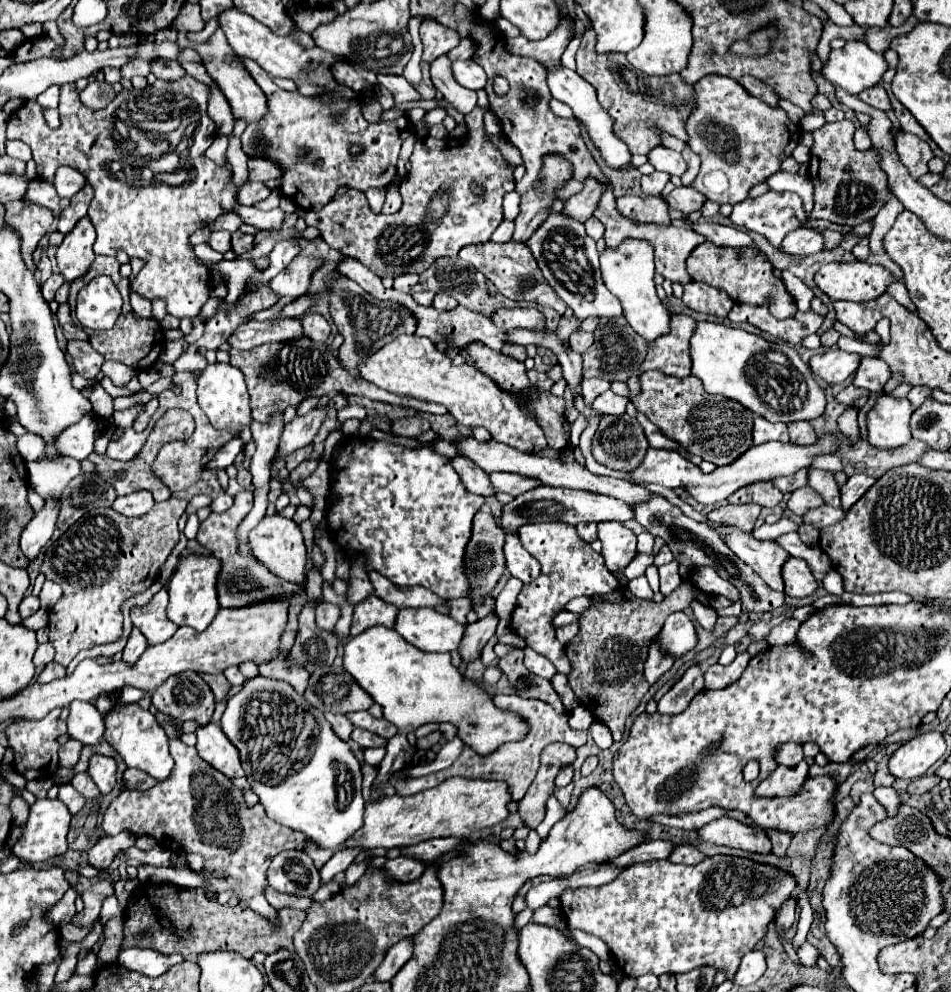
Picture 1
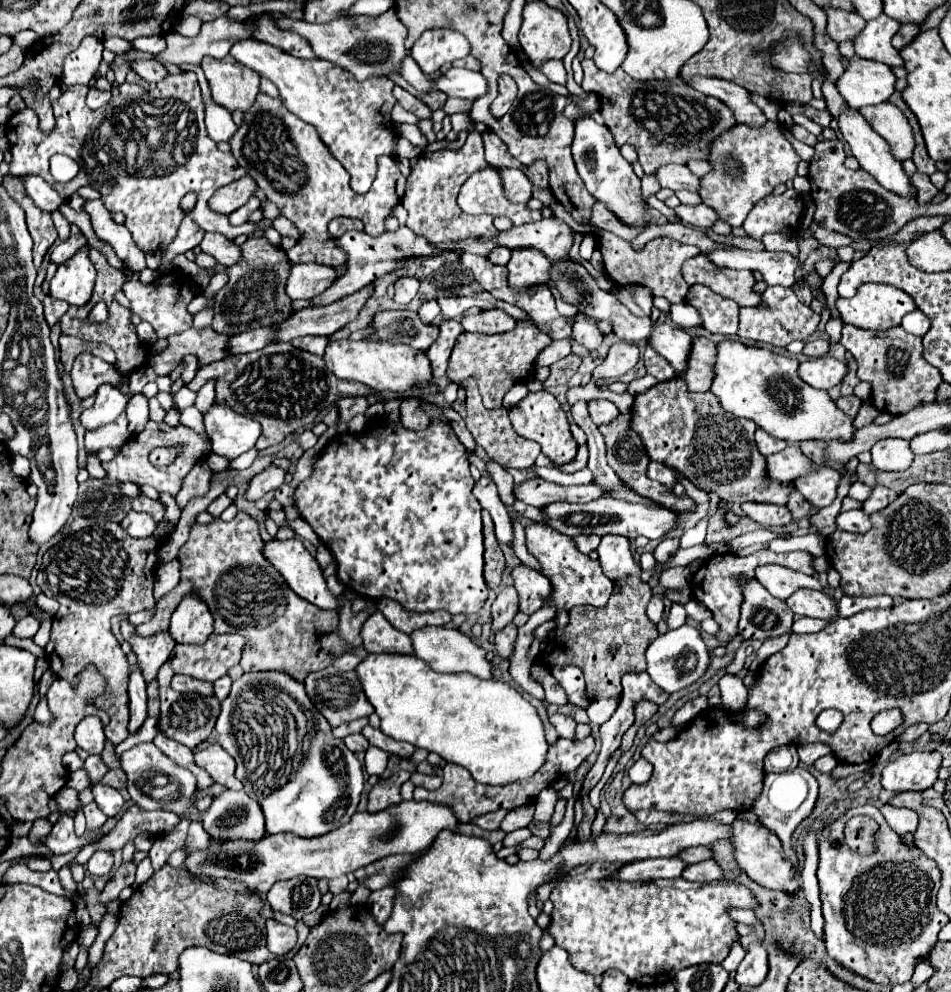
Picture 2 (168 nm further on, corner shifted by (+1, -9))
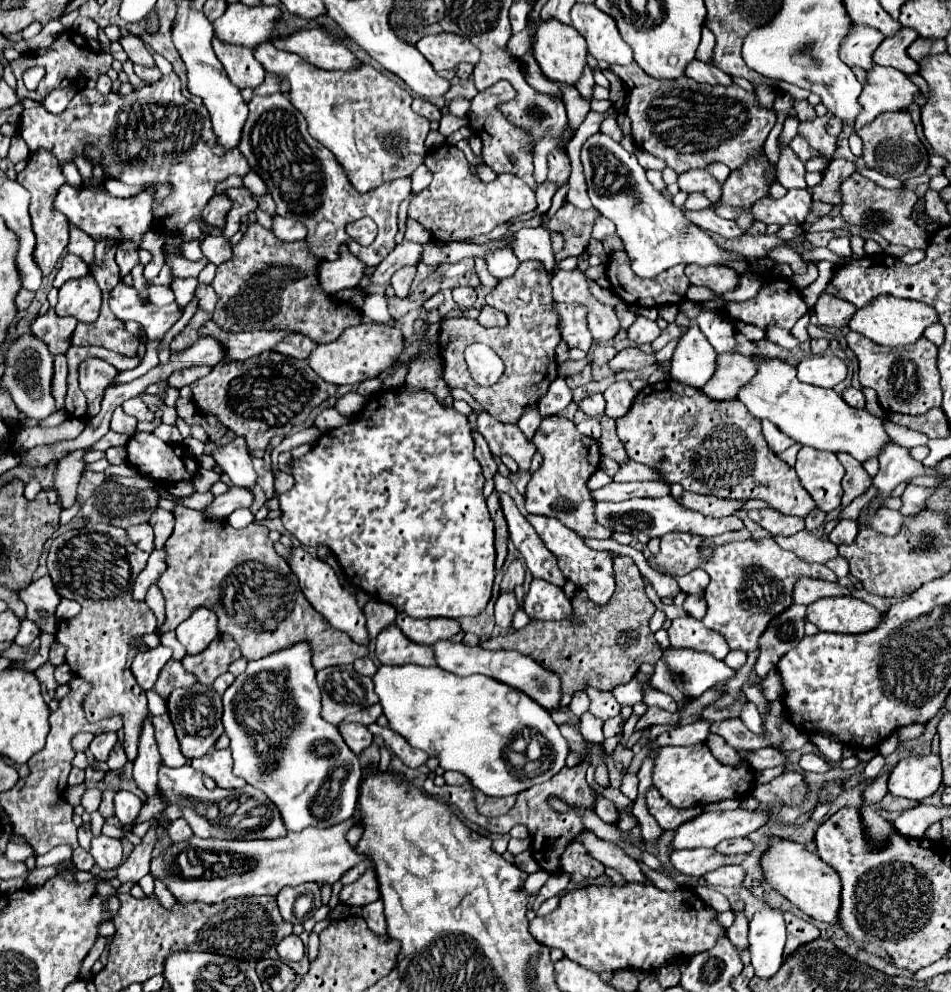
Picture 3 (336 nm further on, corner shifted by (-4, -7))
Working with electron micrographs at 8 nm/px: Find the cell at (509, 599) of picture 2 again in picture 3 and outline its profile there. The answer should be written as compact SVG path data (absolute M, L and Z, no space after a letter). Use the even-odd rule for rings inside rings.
M513 560L503 576L503 582L501 582L501 588L509 588L513 590L517 584L523 584L523 576L525 576L525 566L521 560Z

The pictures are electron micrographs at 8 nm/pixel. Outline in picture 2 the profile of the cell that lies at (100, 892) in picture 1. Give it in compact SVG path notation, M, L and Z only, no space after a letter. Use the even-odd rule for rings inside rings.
M134 862L122 864L122 866L114 872L114 876L106 882L104 890L98 894L98 902L100 902L102 906L106 906L108 902L116 900L118 894L120 894L120 890L124 890L124 888L128 888L128 886L134 884L134 876L136 876L136 866L134 866Z

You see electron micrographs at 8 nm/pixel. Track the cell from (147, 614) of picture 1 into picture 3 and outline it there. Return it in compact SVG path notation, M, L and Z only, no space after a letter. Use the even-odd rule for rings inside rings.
M157 646L157 648L151 648L149 652L137 654L131 666L131 672L137 678L137 684L143 690L151 690L161 668L165 666L169 658L171 658L171 650L165 646Z

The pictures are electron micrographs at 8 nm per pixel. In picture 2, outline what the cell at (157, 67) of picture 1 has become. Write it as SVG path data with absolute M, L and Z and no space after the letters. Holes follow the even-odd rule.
M136 62L132 70L150 84L160 84L168 76L168 70L158 62Z

